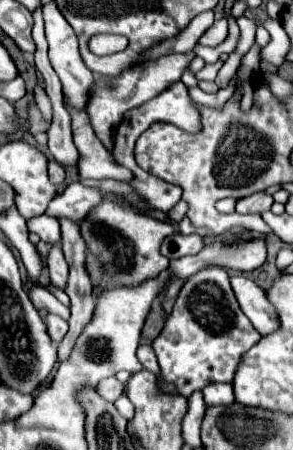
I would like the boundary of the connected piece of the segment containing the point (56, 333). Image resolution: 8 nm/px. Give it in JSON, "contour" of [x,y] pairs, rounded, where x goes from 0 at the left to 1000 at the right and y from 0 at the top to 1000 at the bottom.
{"contour":[[[164,698],[157,707],[157,729],[164,729],[164,747],[177,751],[177,760],[205,760],[218,751],[218,742],[232,738],[232,716],[212,711],[205,702]]]}

